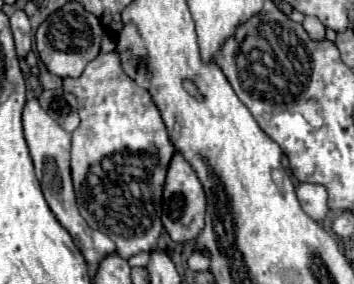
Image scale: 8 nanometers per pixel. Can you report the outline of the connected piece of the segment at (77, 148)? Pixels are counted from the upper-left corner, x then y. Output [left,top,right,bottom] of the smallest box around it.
[63,52,177,258]

